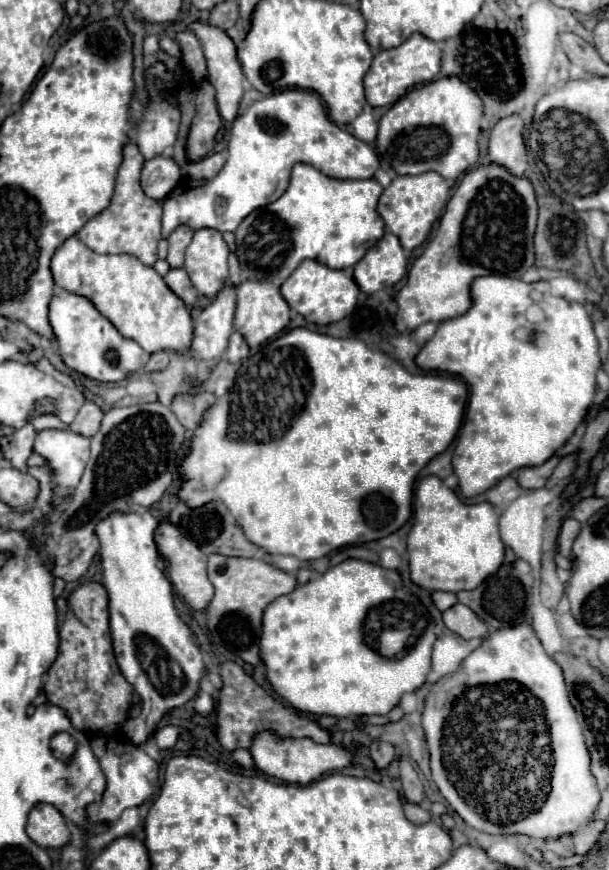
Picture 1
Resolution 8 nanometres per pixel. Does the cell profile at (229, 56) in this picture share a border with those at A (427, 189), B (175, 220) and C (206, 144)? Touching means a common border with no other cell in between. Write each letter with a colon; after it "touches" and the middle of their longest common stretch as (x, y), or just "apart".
A: apart
B: touches (236, 116)
C: touches (215, 101)

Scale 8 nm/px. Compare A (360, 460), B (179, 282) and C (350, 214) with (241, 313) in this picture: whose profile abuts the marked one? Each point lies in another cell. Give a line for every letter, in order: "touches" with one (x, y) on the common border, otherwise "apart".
A: touches (271, 339)
B: apart
C: touches (259, 279)

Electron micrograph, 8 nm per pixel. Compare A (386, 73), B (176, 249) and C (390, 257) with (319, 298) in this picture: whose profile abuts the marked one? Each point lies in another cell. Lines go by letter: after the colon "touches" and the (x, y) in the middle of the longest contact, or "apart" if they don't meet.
A: apart
B: apart
C: touches (355, 282)

